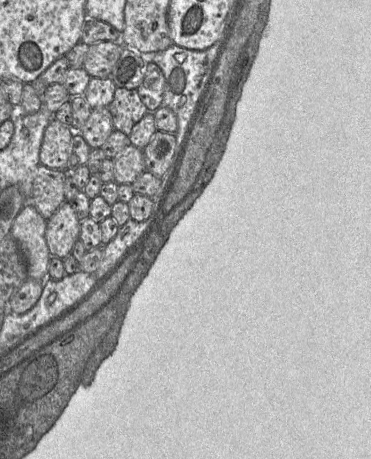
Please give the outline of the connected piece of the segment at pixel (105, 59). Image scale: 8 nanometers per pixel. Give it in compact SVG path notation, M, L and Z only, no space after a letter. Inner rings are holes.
M101 41L89 45L82 68L91 78L108 78L123 48L120 41Z

